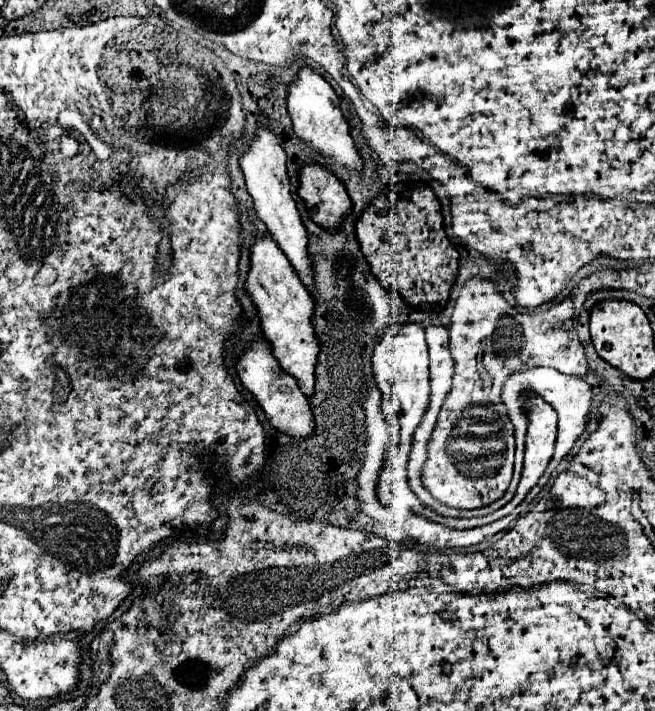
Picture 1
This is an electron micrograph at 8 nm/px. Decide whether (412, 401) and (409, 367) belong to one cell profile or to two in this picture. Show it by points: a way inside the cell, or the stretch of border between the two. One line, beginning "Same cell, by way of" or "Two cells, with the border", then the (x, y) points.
Same cell, by way of (410, 386)

